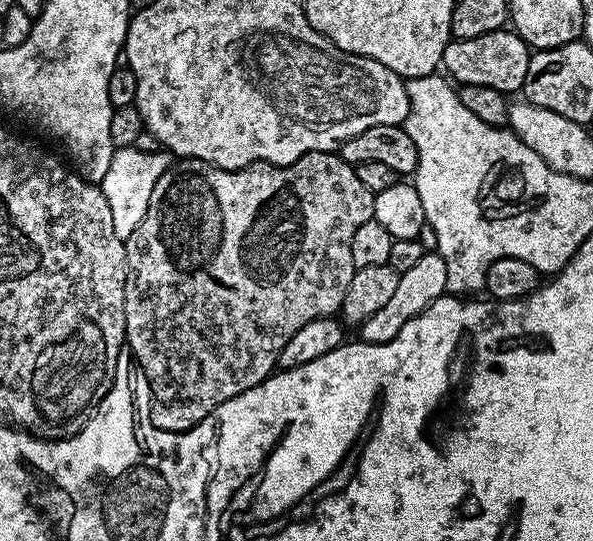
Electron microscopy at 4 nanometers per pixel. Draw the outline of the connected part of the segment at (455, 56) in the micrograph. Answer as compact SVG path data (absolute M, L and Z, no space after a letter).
M503 27L488 35L476 35L476 39L459 41L451 39L444 47L441 68L447 69L445 72L459 86L496 87L496 91L513 95L514 92L517 94L521 90L524 79L528 75L531 56L532 50L526 41L509 28Z

